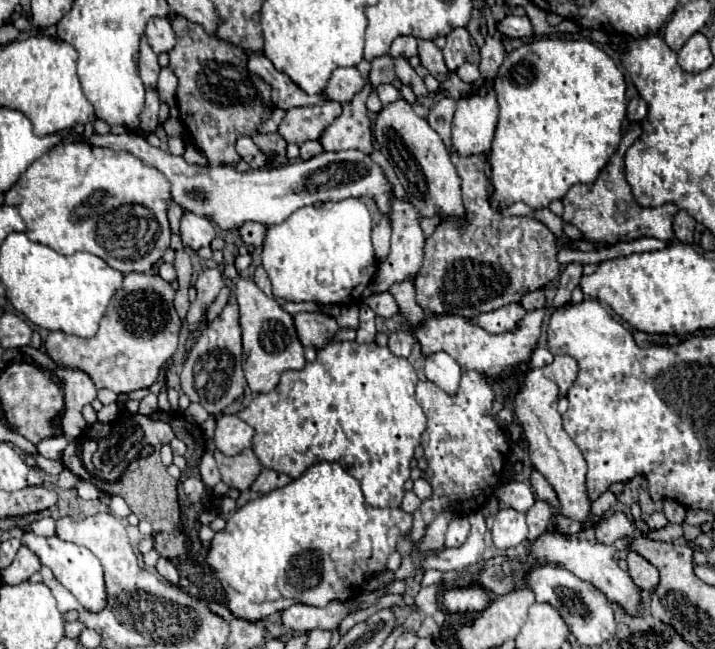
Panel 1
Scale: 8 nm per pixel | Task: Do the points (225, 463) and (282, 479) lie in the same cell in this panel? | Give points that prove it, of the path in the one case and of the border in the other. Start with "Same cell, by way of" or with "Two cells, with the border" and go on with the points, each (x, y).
Two cells, with the border (250, 489), (250, 486), (254, 483), (254, 480), (256, 480), (256, 478), (260, 475), (260, 472), (263, 469)

